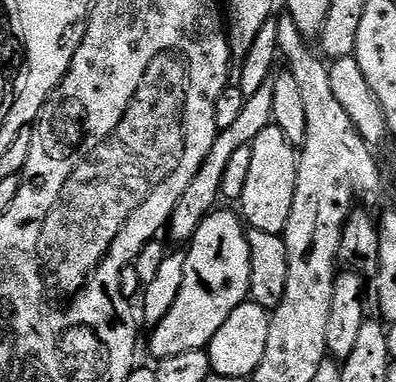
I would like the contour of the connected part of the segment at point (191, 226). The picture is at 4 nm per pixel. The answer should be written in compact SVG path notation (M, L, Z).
M270 83L261 86L257 94L246 97L244 109L241 110L233 126L216 135L201 170L197 170L193 182L189 184L189 190L185 190L185 194L181 196L171 215L169 233L171 232L172 238L177 243L183 244L182 246L190 245L192 238L197 234L197 226L201 226L204 218L216 211L218 204L215 203L220 203L221 200L221 182L225 178L225 170L233 154L237 154L237 150L250 146L257 138L257 134L261 134L261 130L265 130L273 122L273 96L274 87Z

